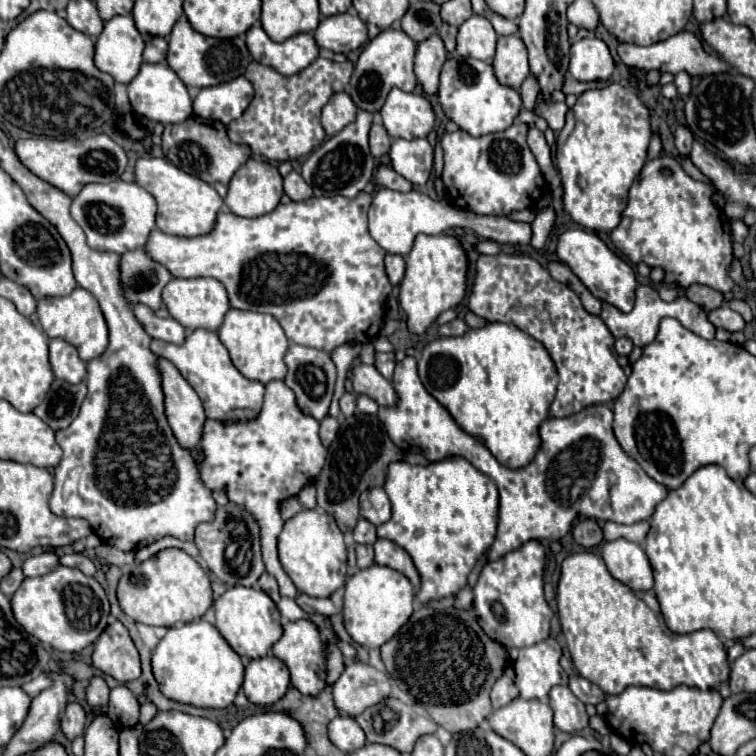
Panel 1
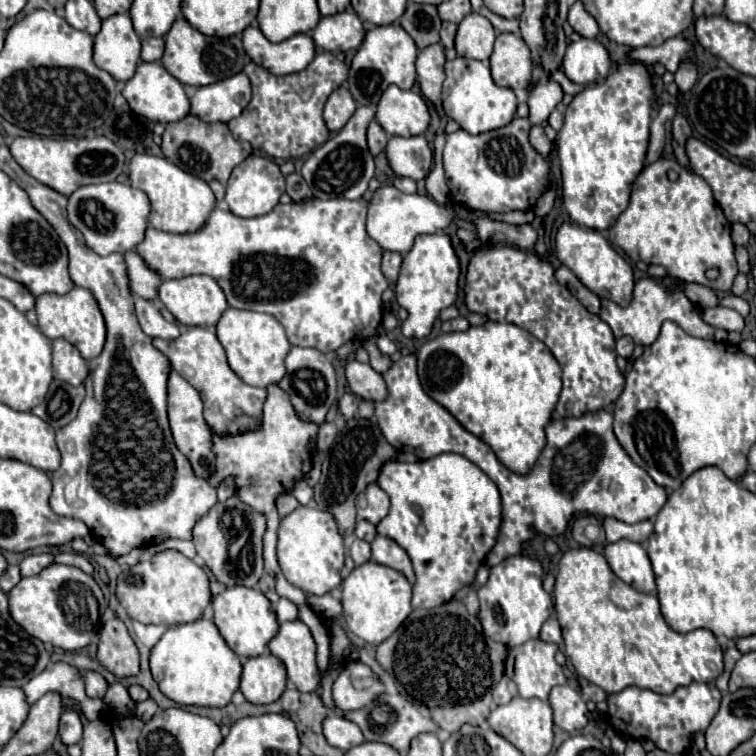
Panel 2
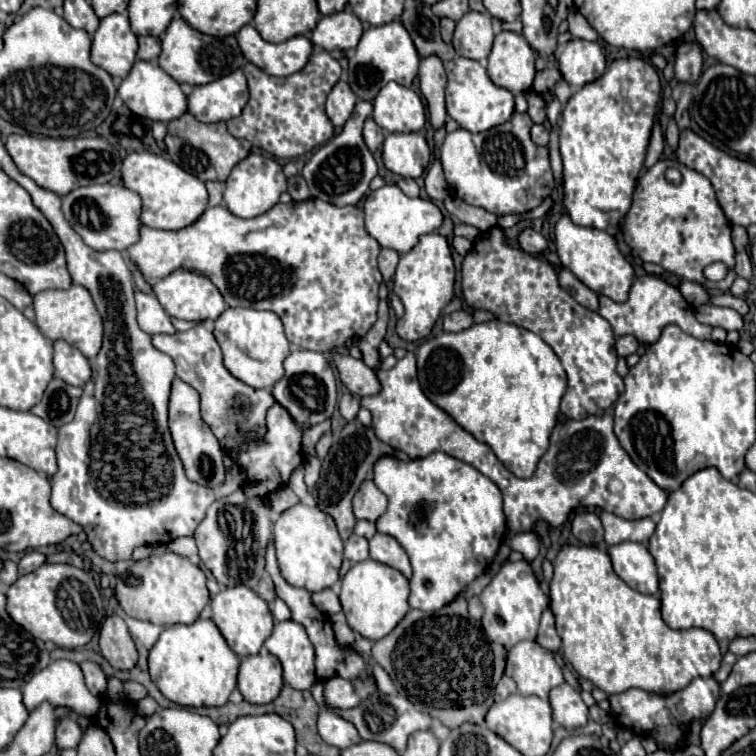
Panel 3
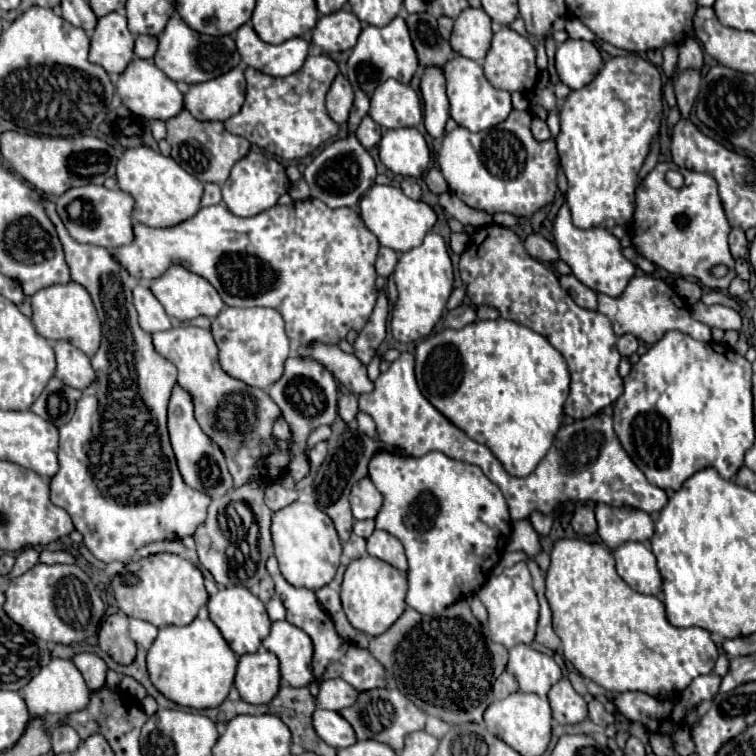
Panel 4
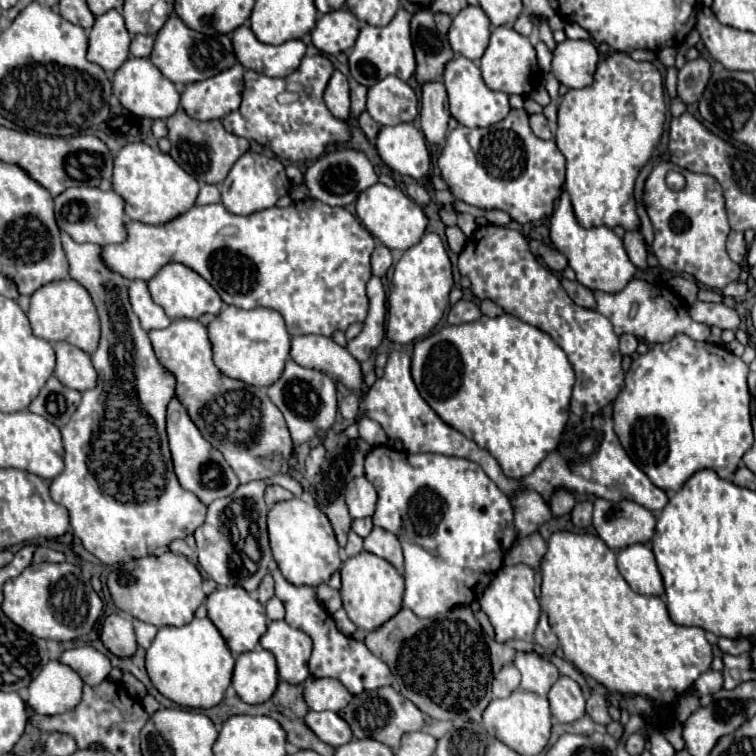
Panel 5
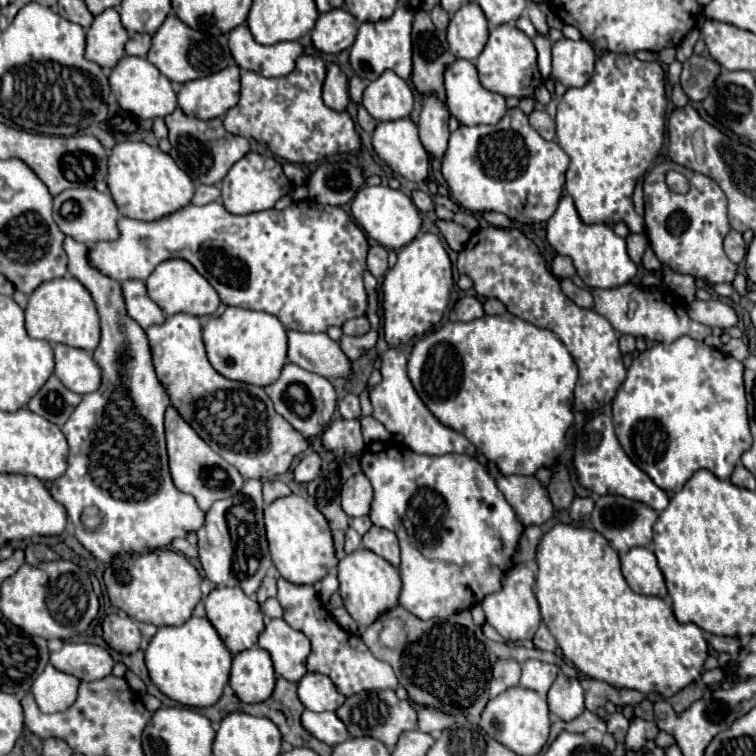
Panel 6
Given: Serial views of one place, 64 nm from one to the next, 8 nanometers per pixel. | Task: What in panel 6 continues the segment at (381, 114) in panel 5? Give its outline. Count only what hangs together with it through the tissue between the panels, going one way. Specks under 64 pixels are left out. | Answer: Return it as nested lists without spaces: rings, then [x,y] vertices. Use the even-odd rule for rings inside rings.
[[[384,70],[376,82],[370,82],[362,94],[362,106],[380,122],[408,118],[412,112],[412,88],[392,70]]]

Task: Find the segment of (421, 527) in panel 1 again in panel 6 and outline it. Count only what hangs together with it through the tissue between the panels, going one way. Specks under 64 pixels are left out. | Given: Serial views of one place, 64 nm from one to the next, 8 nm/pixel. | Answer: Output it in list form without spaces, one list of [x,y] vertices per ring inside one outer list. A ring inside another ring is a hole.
[[[372,442],[360,456],[360,466],[374,488],[370,520],[376,526],[392,530],[400,540],[400,606],[420,620],[450,618],[500,590],[504,574],[514,566],[524,524],[516,518],[514,508],[500,494],[494,478],[482,464],[466,454],[426,456],[396,442]]]

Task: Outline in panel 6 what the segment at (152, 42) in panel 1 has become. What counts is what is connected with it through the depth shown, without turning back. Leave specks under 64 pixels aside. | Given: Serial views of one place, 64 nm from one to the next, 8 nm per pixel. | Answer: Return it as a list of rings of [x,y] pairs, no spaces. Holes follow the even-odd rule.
[[[134,34],[126,42],[126,54],[130,56],[146,56],[150,50],[150,34]]]

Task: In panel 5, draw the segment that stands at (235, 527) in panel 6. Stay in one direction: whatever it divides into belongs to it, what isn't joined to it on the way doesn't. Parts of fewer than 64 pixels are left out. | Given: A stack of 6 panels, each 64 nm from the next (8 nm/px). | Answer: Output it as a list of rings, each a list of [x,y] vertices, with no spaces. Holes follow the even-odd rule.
[[[252,480],[238,486],[232,496],[218,498],[208,506],[204,524],[194,532],[200,566],[204,568],[208,578],[218,582],[220,586],[242,586],[244,590],[254,592],[268,572],[272,550],[268,544],[268,506],[264,504],[264,488],[264,480]]]

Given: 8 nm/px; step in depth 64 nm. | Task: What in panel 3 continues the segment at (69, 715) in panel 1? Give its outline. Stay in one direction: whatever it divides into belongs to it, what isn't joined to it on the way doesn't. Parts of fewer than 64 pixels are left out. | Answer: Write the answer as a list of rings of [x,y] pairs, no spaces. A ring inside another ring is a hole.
[[[62,718],[56,726],[56,748],[66,750],[66,748],[76,748],[78,742],[82,740],[82,730],[74,718]]]

